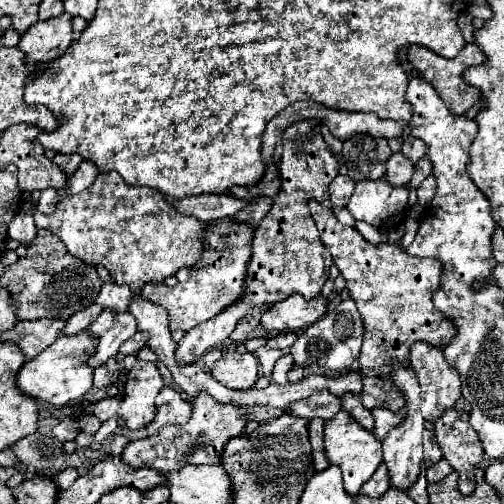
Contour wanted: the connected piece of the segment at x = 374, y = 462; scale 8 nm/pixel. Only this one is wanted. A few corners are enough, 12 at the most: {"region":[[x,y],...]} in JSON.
{"region":[[347,411],[325,423],[325,457],[357,495],[381,459],[381,441]]}

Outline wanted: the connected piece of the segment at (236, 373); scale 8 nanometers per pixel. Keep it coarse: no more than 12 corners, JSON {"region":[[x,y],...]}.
{"region":[[227,351],[211,375],[231,389],[251,389],[259,361],[249,351]]}

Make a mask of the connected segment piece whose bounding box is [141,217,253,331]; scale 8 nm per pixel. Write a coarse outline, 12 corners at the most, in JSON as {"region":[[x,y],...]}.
{"region":[[211,223],[187,283],[147,283],[169,329],[189,331],[243,293],[253,227]]}

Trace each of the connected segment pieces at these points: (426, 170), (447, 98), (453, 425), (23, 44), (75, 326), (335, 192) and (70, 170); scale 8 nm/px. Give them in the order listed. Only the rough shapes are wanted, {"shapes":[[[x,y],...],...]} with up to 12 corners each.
{"shapes":[[[419,159],[409,189],[417,189],[431,173],[431,161]],[[411,45],[407,61],[463,115],[481,93],[463,83],[463,71],[485,61],[475,45],[455,59]],[[463,407],[435,421],[435,437],[457,473],[473,475],[483,447]],[[71,15],[33,23],[19,41],[25,63],[47,63],[73,41]],[[97,305],[71,315],[61,333],[77,335],[97,319]],[[337,175],[329,185],[329,203],[347,205],[355,181]],[[81,155],[53,157],[67,175],[73,175],[83,159]]]}

